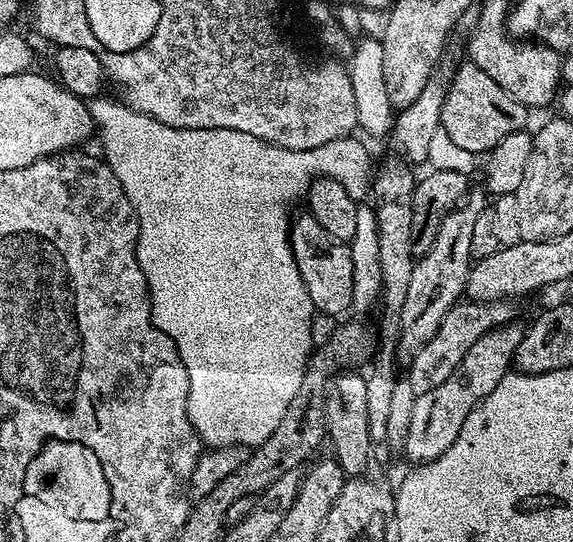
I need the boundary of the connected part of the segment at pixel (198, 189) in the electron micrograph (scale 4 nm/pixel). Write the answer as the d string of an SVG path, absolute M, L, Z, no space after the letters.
M99 95L91 98L87 102L88 110L92 116L93 126L98 130L98 137L100 133L100 141L104 144L104 153L102 152L103 160L110 167L110 171L114 171L114 175L118 175L118 179L122 183L122 191L126 191L126 199L130 199L130 203L136 209L136 218L140 224L140 234L136 240L136 258L142 267L142 275L146 275L146 283L148 284L148 294L152 300L152 322L158 326L163 333L170 335L170 339L174 339L174 343L180 352L182 363L186 367L186 375L190 379L190 391L188 392L188 418L194 427L194 431L200 436L201 442L205 446L215 447L217 445L246 445L255 447L260 445L266 439L270 439L270 435L274 435L274 431L278 427L278 423L282 423L282 415L286 415L286 407L290 407L290 403L294 399L294 395L298 395L298 387L302 387L302 375L304 370L308 368L308 359L313 352L314 344L312 345L312 317L314 317L314 310L310 297L306 291L306 283L302 283L302 275L298 275L298 267L294 263L294 255L292 248L288 242L288 231L290 228L290 216L288 212L292 209L292 204L296 200L303 198L307 194L313 181L320 177L329 177L332 180L337 180L349 193L359 195L359 193L367 194L370 189L370 184L374 178L374 166L372 161L368 158L368 149L360 141L355 141L355 136L349 135L347 137L339 137L330 143L322 143L322 147L314 147L306 151L290 151L283 149L277 145L266 143L262 139L258 139L254 135L250 135L246 131L230 131L229 129L179 129L178 127L170 127L161 121L153 121L151 119L143 119L138 117L137 113L124 104L121 100L110 101L106 95Z

